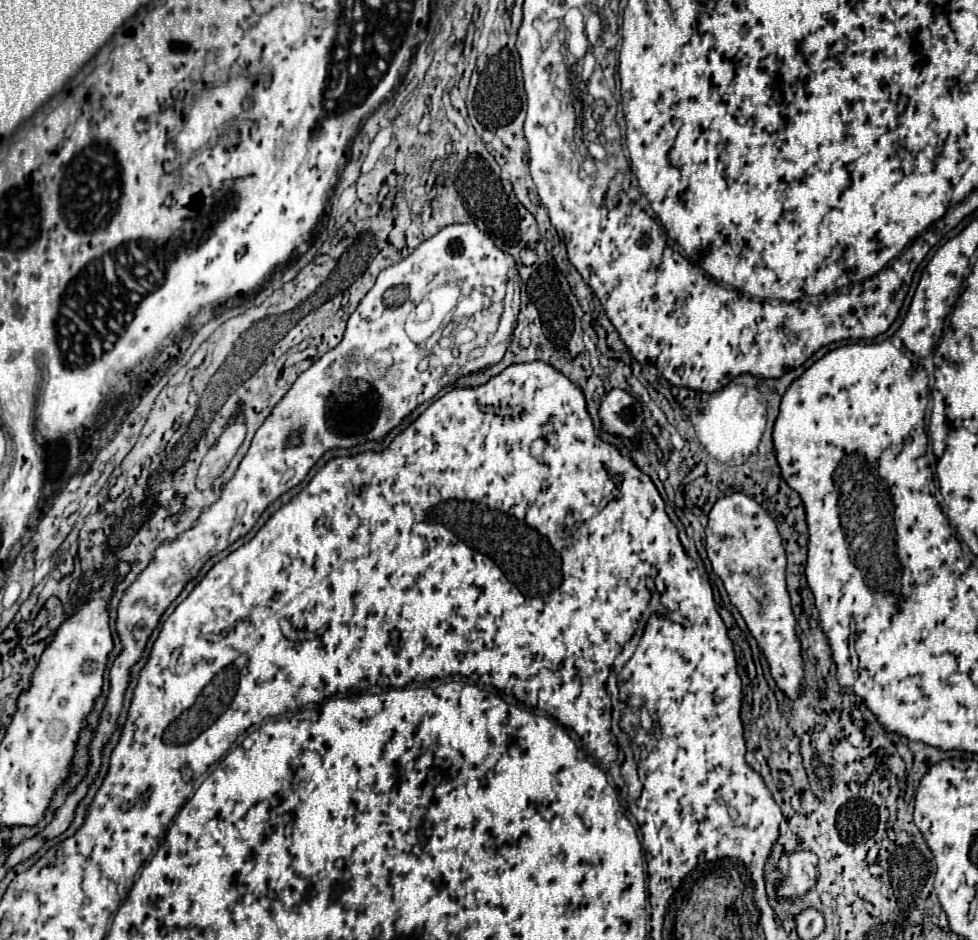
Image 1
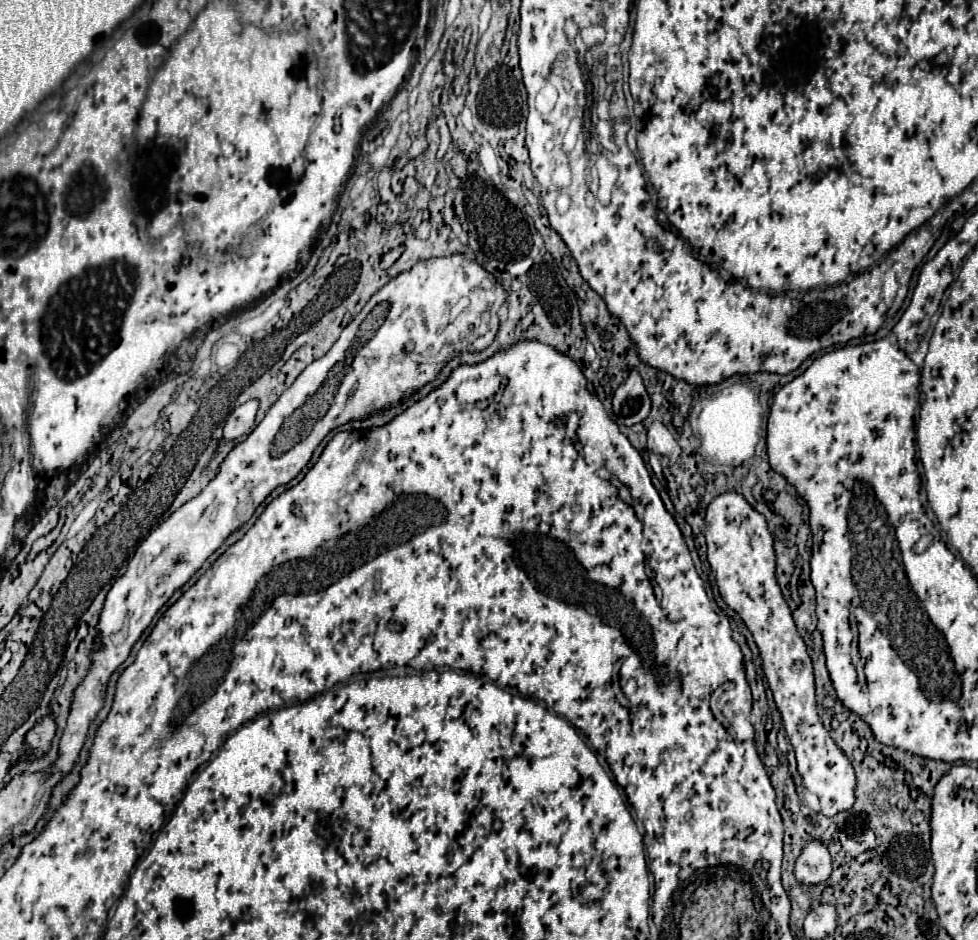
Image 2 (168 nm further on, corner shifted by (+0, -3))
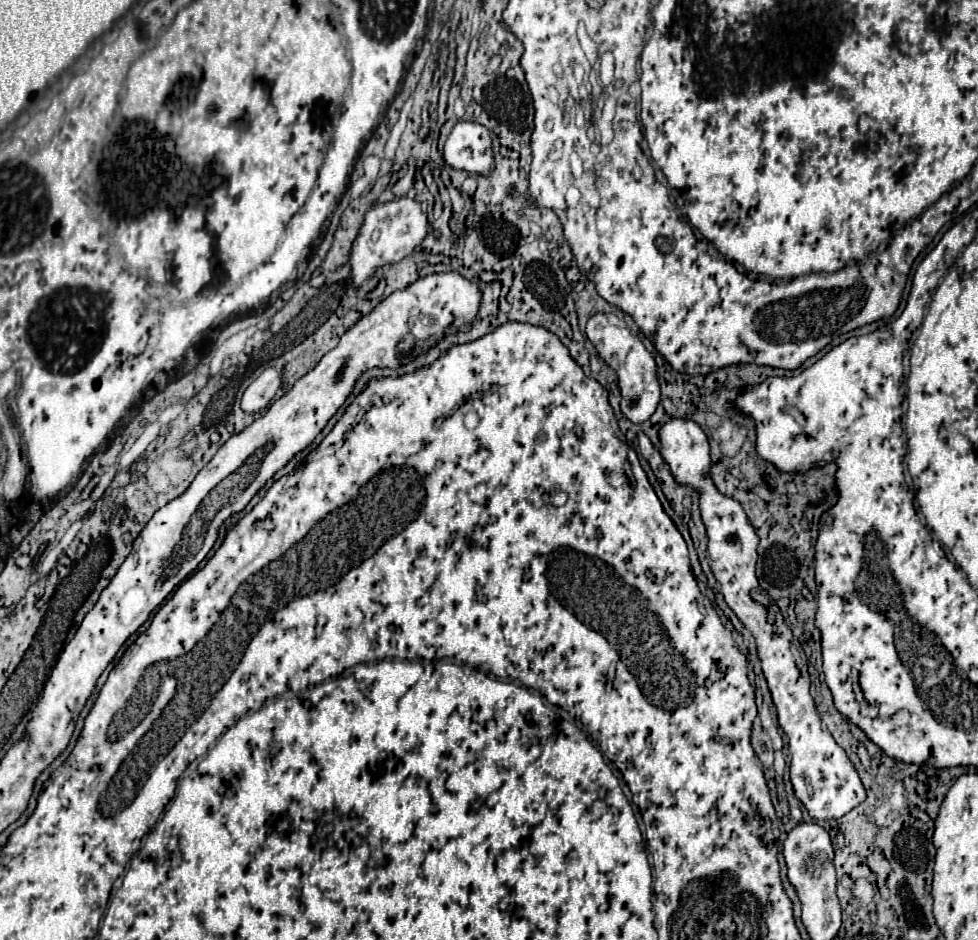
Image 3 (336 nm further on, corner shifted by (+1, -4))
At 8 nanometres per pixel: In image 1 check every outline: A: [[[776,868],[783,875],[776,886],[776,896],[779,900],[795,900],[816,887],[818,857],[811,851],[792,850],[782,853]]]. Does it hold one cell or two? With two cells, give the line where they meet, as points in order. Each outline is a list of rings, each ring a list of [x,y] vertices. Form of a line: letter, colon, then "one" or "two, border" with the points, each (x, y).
A: one

